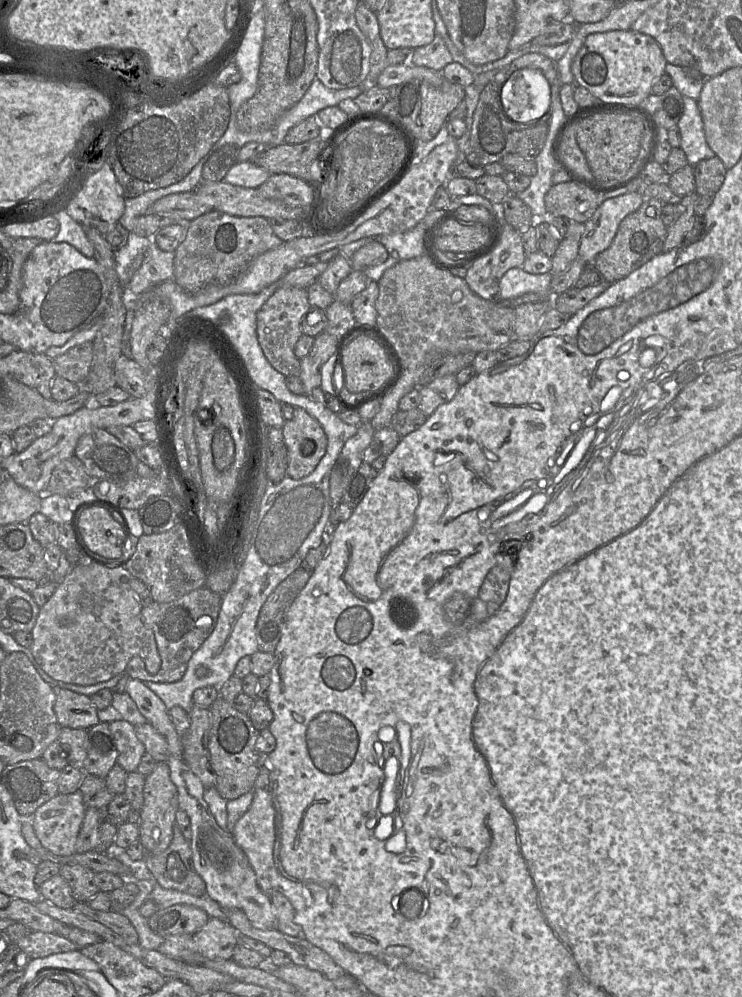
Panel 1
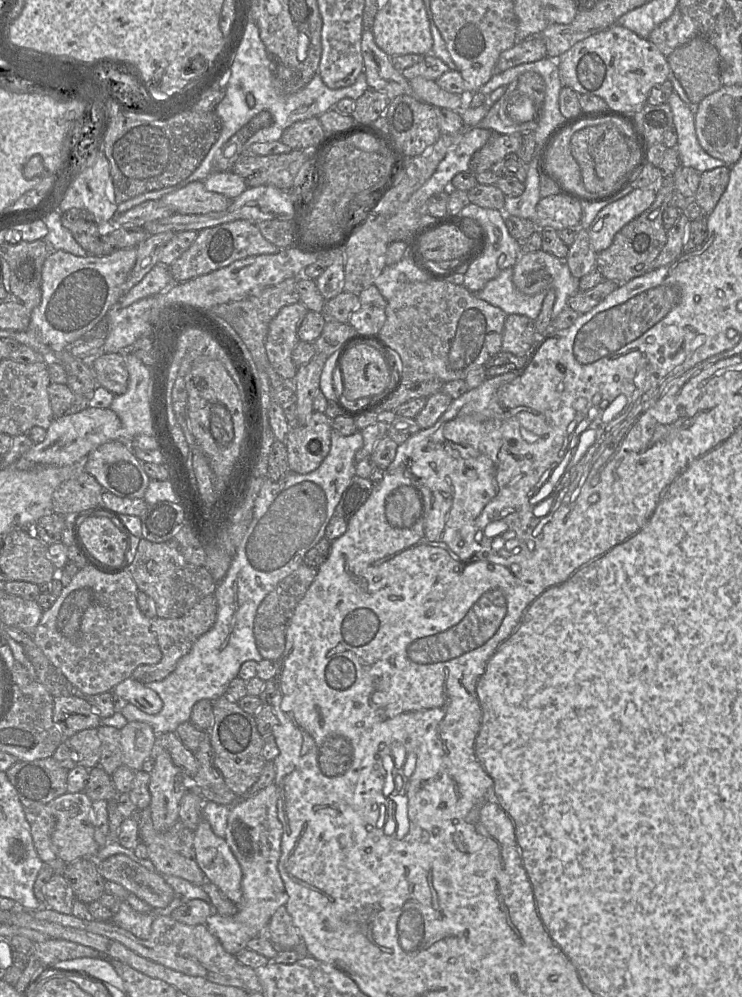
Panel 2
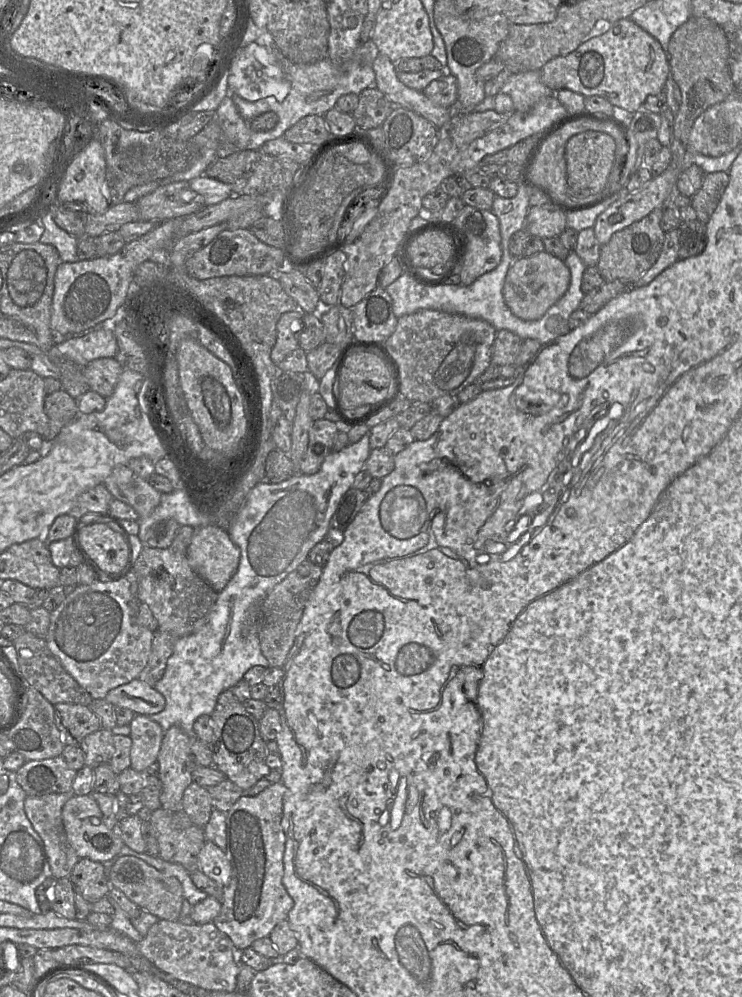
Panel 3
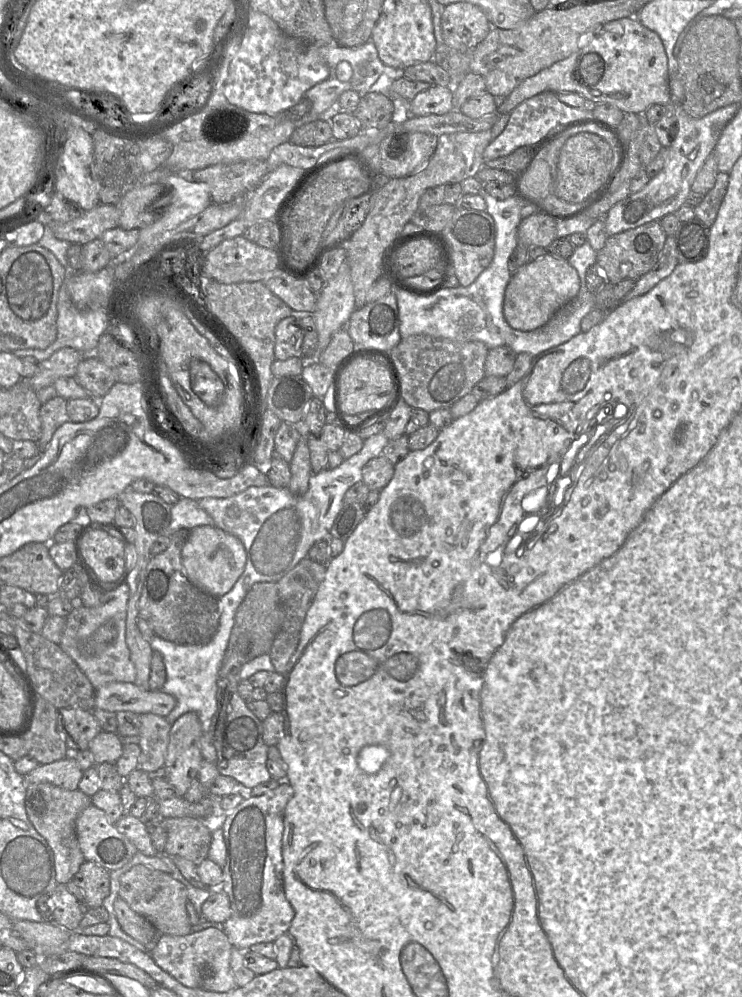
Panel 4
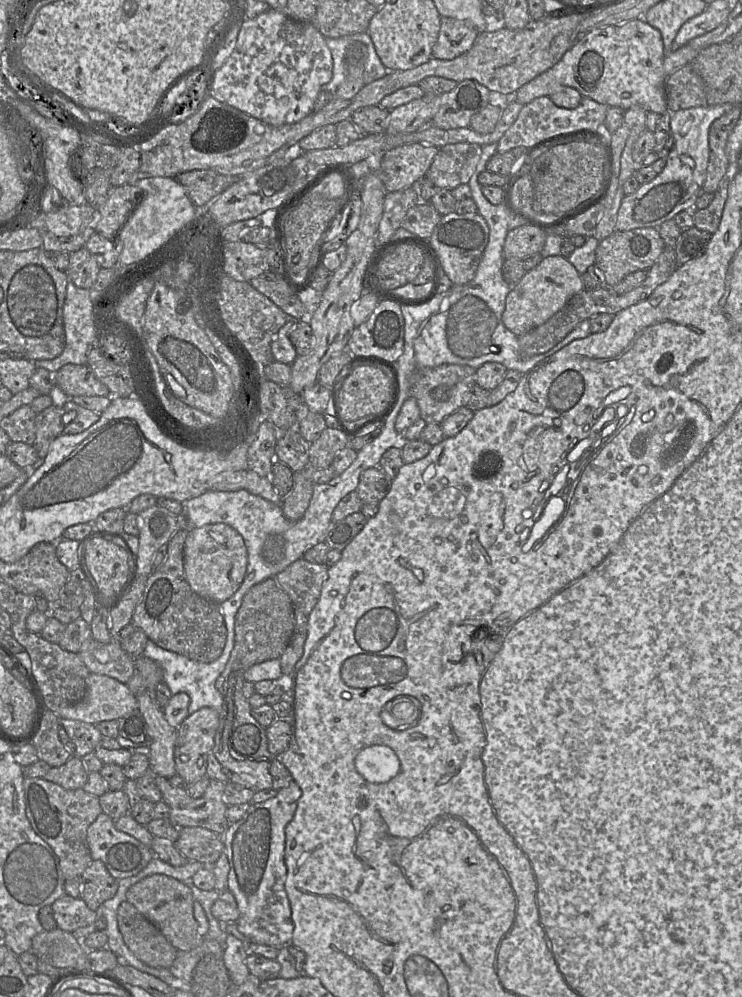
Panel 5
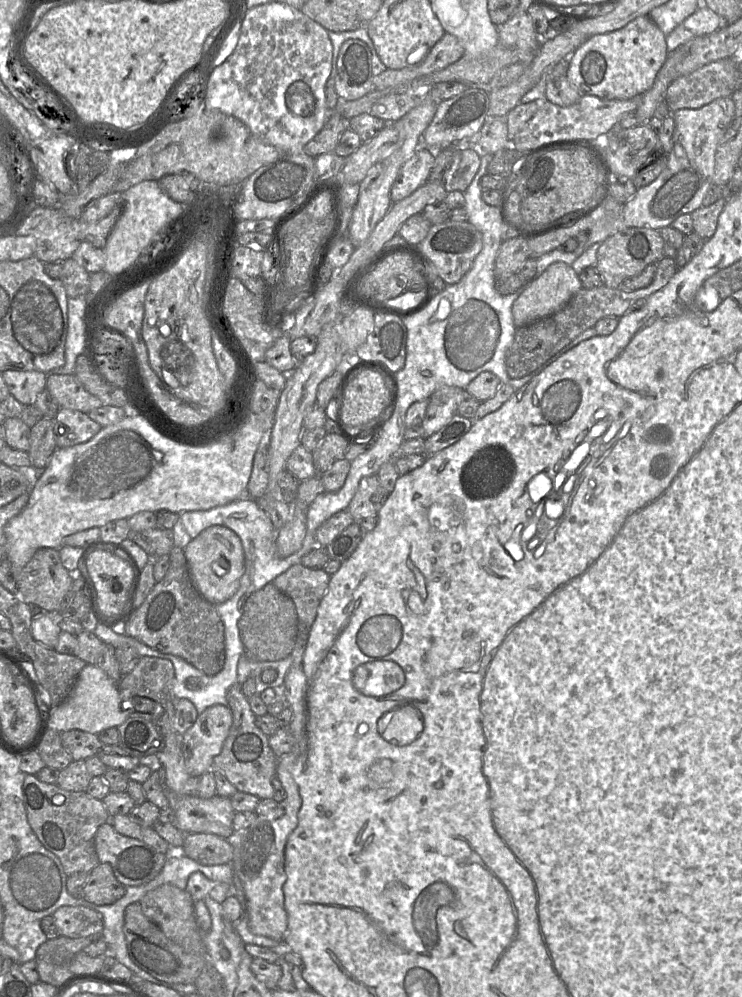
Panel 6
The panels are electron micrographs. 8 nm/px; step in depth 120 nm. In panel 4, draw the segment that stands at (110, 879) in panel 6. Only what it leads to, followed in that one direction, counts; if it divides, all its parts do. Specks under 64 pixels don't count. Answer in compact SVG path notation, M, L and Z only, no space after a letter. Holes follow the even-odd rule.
M85 860L75 874L73 881L82 889L87 908L103 906L104 899L110 894L110 872L95 862Z

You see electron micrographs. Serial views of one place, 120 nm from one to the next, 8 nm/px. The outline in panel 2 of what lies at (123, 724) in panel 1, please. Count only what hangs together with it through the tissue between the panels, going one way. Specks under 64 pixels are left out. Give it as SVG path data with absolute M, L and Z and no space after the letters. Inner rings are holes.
M128 722L120 729L123 765L142 770L144 761L157 752L157 734L146 722Z

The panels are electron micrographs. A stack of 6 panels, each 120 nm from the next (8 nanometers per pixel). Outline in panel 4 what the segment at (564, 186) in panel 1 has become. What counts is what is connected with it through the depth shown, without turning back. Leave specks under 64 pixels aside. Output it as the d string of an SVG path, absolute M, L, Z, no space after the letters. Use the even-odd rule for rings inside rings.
M537 212L522 219L518 226L517 244L546 249L556 238L556 222Z

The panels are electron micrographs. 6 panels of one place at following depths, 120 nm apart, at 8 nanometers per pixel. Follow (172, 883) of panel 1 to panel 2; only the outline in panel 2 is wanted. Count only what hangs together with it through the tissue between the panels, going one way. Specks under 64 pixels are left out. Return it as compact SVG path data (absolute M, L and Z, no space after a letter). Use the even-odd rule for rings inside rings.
M149 807L139 810L139 812L141 813L141 819L138 823L139 839L147 846L149 859L158 873L162 876L177 876L197 886L202 886L203 883L209 881L196 861L194 831L177 820L168 831L158 832L153 826Z

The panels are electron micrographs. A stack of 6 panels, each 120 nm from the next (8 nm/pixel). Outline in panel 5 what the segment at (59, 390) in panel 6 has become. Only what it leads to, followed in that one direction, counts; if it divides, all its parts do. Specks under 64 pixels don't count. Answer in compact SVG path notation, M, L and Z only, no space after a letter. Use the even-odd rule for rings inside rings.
M66 364L55 372L54 378L55 385L67 397L110 397L108 388L94 376L86 364Z

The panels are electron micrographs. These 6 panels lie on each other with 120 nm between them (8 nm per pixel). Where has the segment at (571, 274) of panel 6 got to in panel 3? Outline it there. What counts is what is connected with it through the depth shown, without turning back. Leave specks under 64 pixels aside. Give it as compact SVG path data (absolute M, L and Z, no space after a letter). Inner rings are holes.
M543 251L513 260L508 269L503 297L510 311L523 320L538 320L566 293L570 285L570 270L565 262Z

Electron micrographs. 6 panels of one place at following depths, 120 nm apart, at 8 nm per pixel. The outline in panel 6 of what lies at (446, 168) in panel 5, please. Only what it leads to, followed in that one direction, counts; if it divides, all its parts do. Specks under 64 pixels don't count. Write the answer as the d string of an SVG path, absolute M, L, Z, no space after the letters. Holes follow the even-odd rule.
M477 147L459 149L455 160L443 176L443 184L448 193L465 192L477 174L481 152Z

